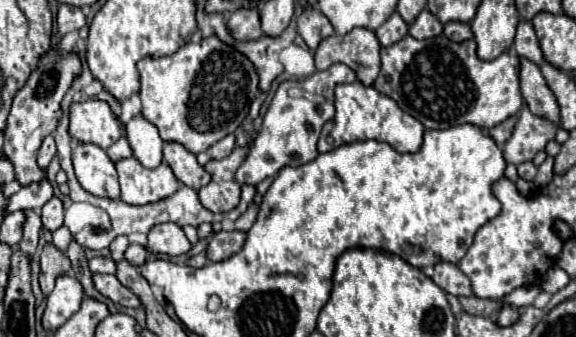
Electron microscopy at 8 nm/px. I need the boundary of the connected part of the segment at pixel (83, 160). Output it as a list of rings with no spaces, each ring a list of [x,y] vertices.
[[[78,143],[72,155],[74,171],[78,183],[96,197],[108,197],[112,201],[120,199],[120,185],[116,167],[104,149],[92,143]]]

